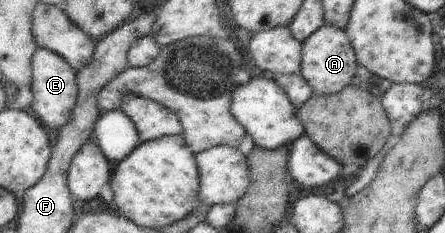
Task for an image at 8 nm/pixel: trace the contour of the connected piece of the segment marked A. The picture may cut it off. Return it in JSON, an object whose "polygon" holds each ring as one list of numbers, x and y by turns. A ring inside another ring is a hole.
{"polygon":[[322,25,303,42,301,65,300,74,313,88,313,92,331,95,344,90,353,82,360,64,346,31,332,25]]}

